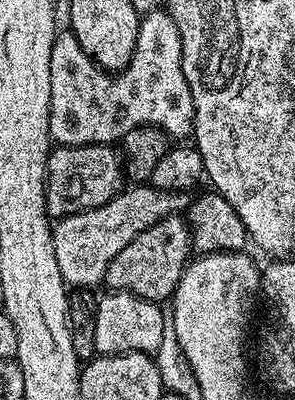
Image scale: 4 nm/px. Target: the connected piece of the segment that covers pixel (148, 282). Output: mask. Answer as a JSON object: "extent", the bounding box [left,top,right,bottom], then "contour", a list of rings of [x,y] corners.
{"extent":[106,214,192,304],"contour":[[[182,214],[170,215],[145,229],[145,233],[133,237],[133,241],[129,241],[113,261],[109,261],[106,286],[109,285],[111,291],[128,291],[162,304],[174,296],[192,255],[191,228],[187,226],[186,218]]]}

